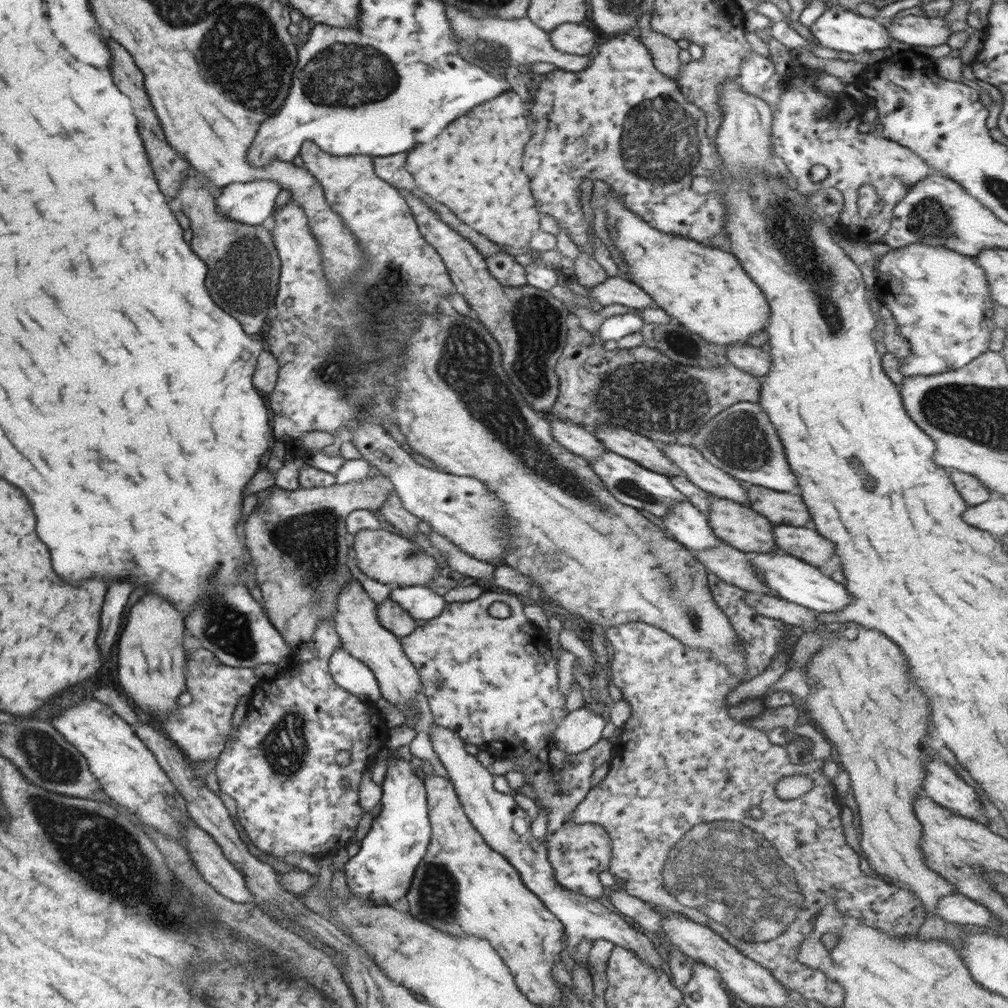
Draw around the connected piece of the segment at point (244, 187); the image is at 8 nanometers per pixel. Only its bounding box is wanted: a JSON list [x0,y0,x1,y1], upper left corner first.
[216,180,280,225]

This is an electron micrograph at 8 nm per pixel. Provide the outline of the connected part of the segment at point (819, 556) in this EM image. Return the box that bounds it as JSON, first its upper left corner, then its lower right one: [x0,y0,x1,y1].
[773,523,834,567]

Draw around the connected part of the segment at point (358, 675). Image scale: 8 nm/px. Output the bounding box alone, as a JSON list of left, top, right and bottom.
[329,646,382,704]

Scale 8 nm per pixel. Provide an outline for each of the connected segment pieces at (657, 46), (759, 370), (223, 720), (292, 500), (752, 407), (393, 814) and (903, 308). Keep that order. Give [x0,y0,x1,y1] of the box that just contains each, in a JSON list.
[[638,29,681,80],[724,343,773,377],[162,648,258,763],[242,467,394,649],[692,402,799,492],[345,759,432,906],[876,243,998,377]]

